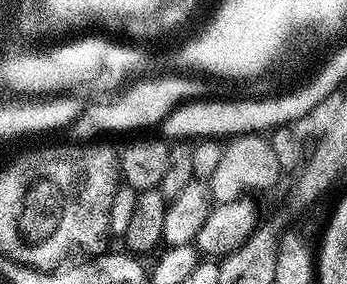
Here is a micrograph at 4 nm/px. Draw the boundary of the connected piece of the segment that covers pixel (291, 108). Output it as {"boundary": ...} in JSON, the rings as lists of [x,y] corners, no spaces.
{"boundary":[[[311,86],[307,97],[295,95],[293,101],[282,103],[260,103],[257,99],[241,99],[242,101],[216,101],[217,99],[195,99],[179,104],[160,125],[163,136],[169,140],[201,139],[217,137],[235,137],[239,134],[259,134],[287,126],[294,120],[308,114],[313,107],[319,105],[317,95],[320,89]]]}

